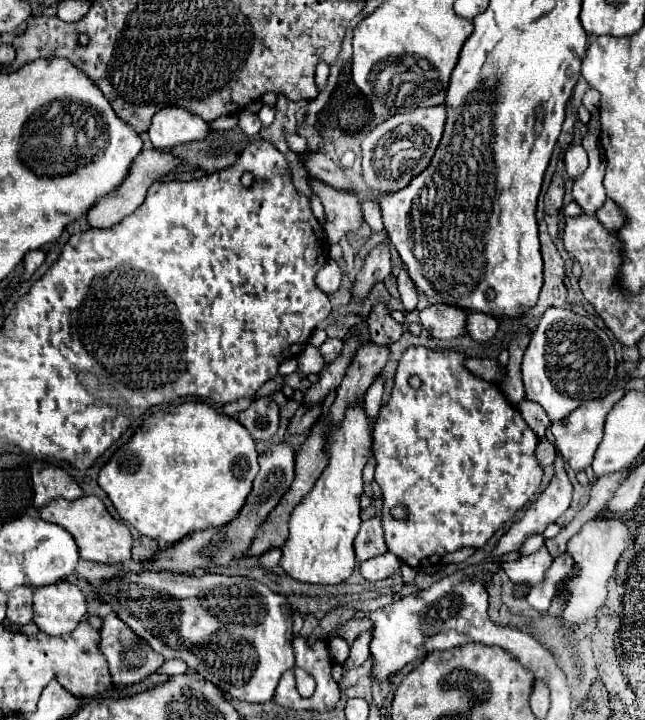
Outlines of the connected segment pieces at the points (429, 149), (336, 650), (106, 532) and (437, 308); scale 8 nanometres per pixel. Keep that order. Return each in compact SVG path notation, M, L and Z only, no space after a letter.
M440 104L432 108L416 108L408 114L394 114L386 122L378 124L362 142L362 172L366 184L378 194L388 194L404 188L430 164L434 150L442 138L444 122L446 108Z
M330 636L330 638L328 638L328 650L330 650L334 662L344 664L344 660L348 658L350 646L348 646L348 642L346 642L342 636Z
M84 496L74 502L58 498L50 502L48 506L40 508L40 518L46 522L54 522L62 526L64 530L68 530L72 538L76 540L78 554L82 560L92 560L92 562L102 562L102 564L120 564L130 558L132 534L128 526L114 520L98 496Z
M434 304L420 312L422 326L440 340L452 340L464 334L464 320L466 310L448 306L448 304Z

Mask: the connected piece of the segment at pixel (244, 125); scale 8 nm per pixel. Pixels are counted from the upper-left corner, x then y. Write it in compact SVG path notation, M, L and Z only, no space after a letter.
M244 110L244 112L240 112L240 130L244 130L248 136L256 136L258 132L260 132L260 128L262 128L262 122L260 122L260 118L258 118L258 114L252 114L252 112L248 112L248 110Z

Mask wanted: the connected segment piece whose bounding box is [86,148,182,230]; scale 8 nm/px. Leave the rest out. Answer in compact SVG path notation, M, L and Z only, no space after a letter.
M142 150L136 156L136 162L132 162L128 178L120 184L120 190L116 190L116 194L112 194L112 198L100 198L100 202L96 202L96 206L92 206L92 210L86 214L88 226L90 228L110 228L116 222L120 222L122 218L126 218L128 214L132 214L146 198L146 190L152 182L162 180L164 174L168 174L172 168L176 168L182 160L178 156L172 156L170 152L162 152L162 150Z

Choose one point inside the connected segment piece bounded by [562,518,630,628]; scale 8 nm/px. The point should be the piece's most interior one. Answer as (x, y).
(587, 589)

